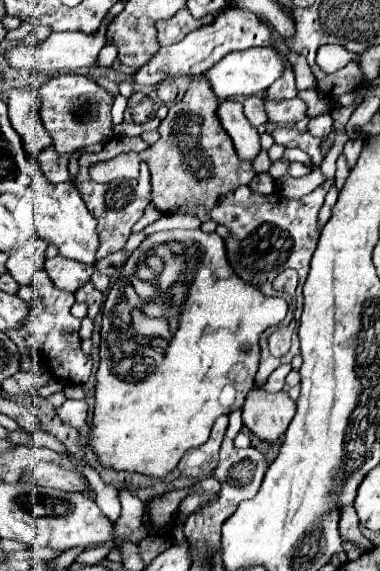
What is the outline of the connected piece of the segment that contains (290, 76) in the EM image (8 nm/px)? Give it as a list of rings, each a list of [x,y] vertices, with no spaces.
[[[288,68],[288,70],[284,70],[284,76],[280,76],[276,82],[274,82],[274,86],[270,86],[268,88],[268,98],[270,100],[284,100],[284,98],[294,98],[296,94],[298,94],[298,90],[296,90],[296,82],[294,82],[294,72],[292,72],[292,68]]]

